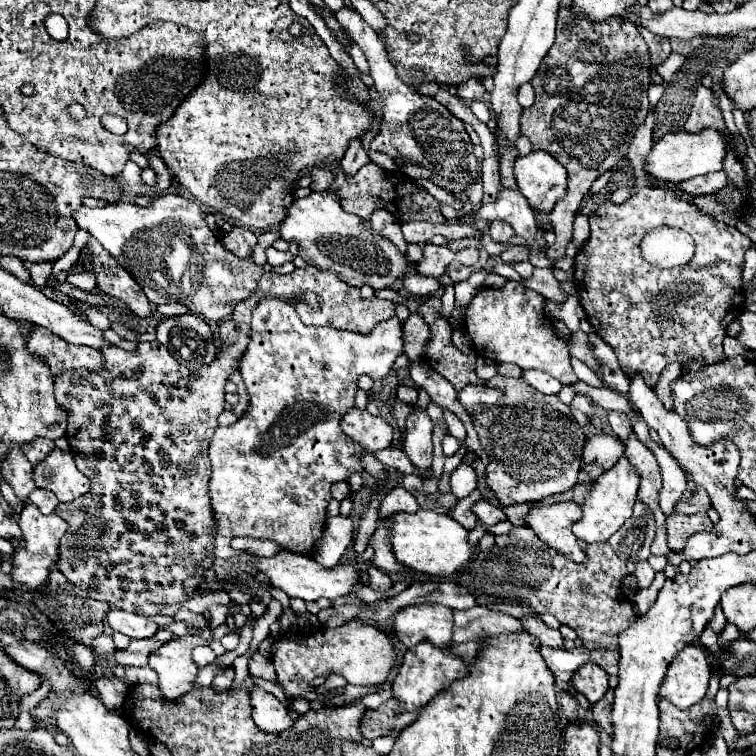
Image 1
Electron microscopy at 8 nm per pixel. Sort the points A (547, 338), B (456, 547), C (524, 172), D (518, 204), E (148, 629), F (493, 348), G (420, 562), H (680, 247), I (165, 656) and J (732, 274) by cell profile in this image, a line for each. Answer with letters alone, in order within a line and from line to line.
A F
B G
C
D
E
H
I
J

